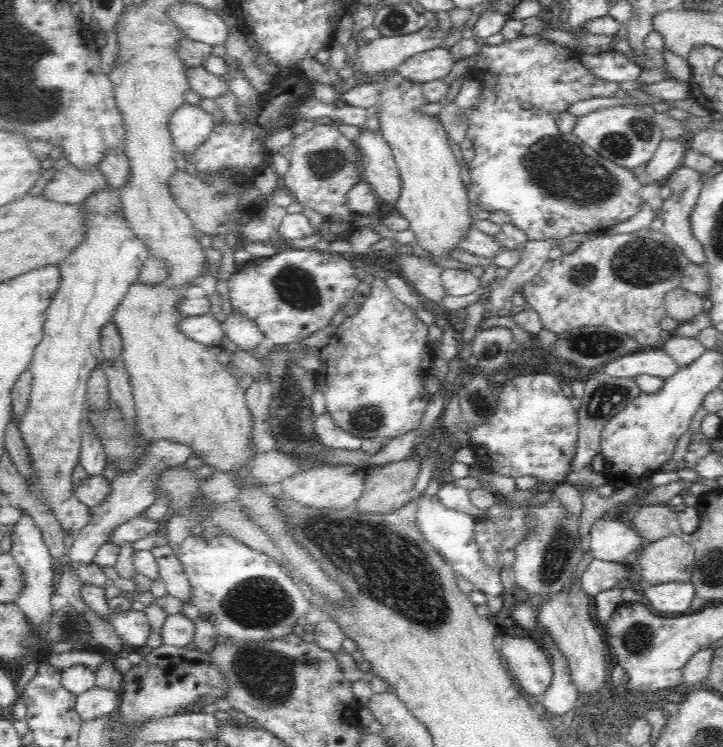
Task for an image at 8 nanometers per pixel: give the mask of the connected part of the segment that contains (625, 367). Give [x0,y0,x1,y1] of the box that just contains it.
[601,347,678,378]

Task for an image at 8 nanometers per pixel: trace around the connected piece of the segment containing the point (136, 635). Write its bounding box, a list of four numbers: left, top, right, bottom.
[109,610,150,648]

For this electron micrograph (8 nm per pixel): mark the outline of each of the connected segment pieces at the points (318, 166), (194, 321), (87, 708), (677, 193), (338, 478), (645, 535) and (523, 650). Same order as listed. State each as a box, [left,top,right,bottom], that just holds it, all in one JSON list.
[[281,124,360,233],[178,312,226,349],[75,686,120,722],[660,165,706,266],[277,465,367,510],[631,503,685,544],[497,636,553,698]]

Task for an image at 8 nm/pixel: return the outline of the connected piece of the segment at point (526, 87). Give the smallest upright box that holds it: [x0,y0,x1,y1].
[461,35,646,241]

